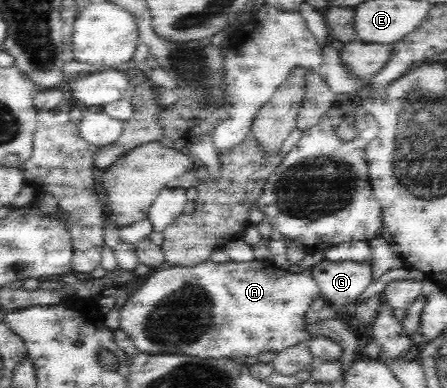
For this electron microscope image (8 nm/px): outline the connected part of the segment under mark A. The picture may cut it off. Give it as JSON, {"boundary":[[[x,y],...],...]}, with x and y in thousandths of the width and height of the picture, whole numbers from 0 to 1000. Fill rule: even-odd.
{"boundary":[[[472,670],[438,686],[374,683],[353,691],[268,796],[268,851],[284,863],[306,910],[320,915],[405,912],[436,923],[535,923],[575,918],[597,902],[629,907],[662,884],[691,884],[682,804],[716,765],[698,696],[651,706],[600,673],[481,678]]]}

